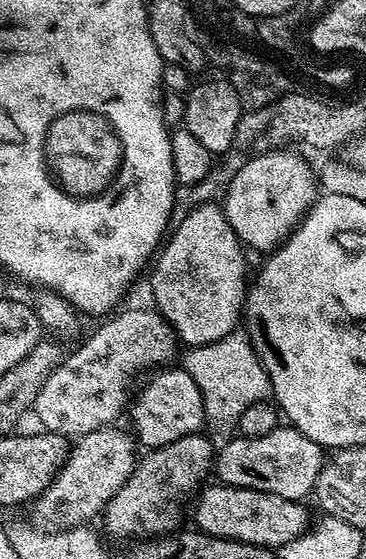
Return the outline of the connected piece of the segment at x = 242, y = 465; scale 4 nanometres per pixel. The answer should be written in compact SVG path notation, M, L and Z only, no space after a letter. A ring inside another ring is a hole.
M277 426L262 437L237 435L235 439L229 439L229 444L215 453L214 476L216 472L215 479L219 483L262 490L291 500L303 501L304 496L313 495L316 479L326 459L325 449L318 442L310 442L310 438L295 426Z

